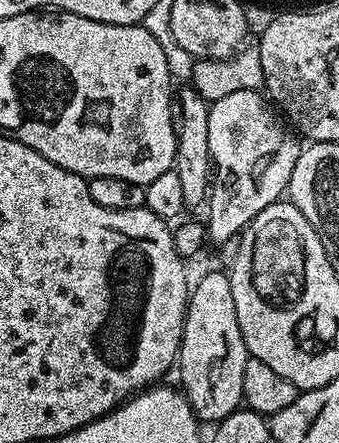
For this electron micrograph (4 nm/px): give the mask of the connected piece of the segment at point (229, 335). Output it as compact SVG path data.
M225 271L210 272L188 292L182 345L178 348L176 373L182 379L181 391L199 421L217 422L238 411L243 403L244 366L248 359L246 343L236 322L236 302Z

